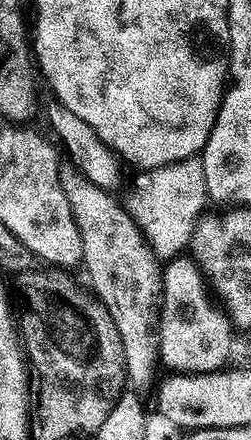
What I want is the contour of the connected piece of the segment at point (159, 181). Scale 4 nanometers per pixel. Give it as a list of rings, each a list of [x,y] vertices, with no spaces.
[[[193,155],[136,176],[127,201],[129,213],[159,259],[166,262],[178,257],[188,247],[196,221],[209,202],[201,158]]]

